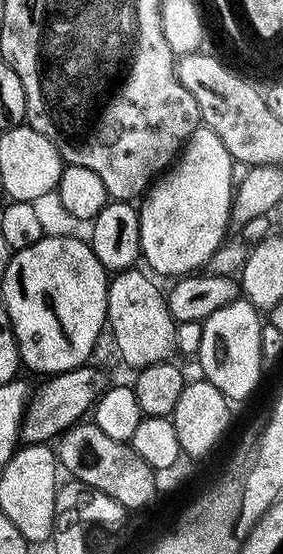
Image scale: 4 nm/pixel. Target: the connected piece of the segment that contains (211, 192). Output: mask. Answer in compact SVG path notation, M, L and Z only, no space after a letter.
M200 126L190 135L172 167L158 177L140 204L138 247L151 273L181 278L207 267L214 252L227 239L226 227L232 224L235 165L212 129Z

